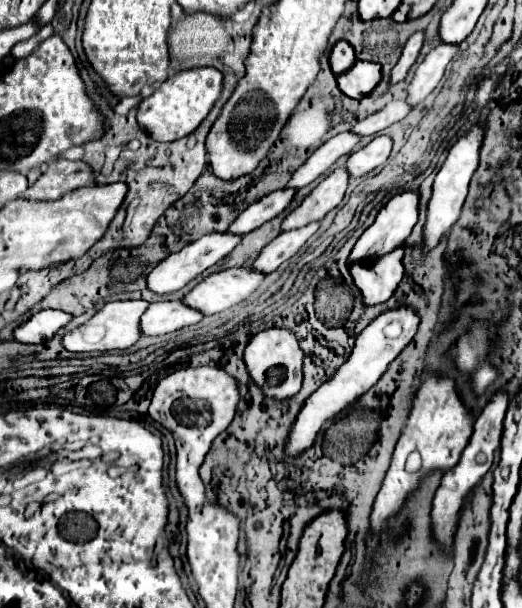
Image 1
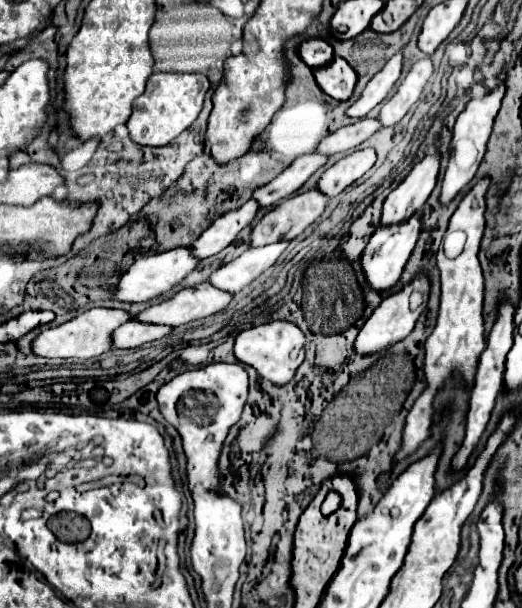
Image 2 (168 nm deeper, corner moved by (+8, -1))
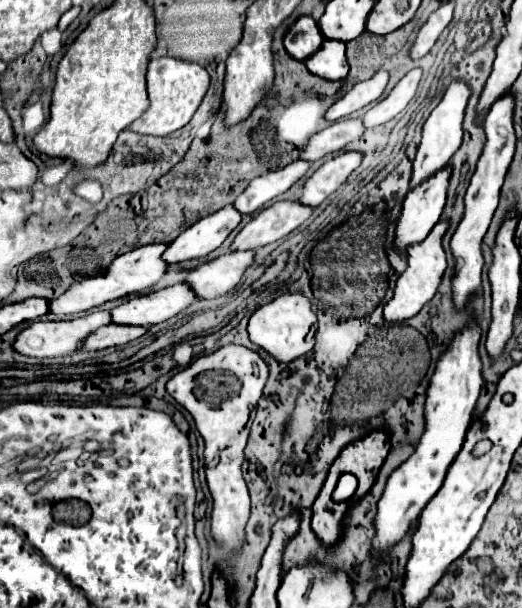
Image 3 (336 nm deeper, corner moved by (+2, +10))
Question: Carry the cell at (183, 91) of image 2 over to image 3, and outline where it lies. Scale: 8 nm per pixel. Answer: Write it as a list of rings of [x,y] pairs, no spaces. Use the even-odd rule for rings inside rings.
[[[152,58],[146,80],[148,80],[150,108],[130,126],[130,130],[138,134],[150,134],[150,136],[168,136],[180,130],[182,126],[186,126],[194,116],[194,112],[198,110],[210,84],[210,76],[206,68],[176,58]]]

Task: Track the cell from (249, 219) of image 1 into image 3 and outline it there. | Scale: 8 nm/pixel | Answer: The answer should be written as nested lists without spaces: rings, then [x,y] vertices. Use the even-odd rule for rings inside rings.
[[[228,204],[218,212],[198,220],[194,226],[190,226],[184,234],[180,234],[174,242],[168,244],[168,252],[164,252],[164,260],[176,264],[176,262],[208,256],[240,224],[240,218],[242,214],[234,208],[234,204]]]

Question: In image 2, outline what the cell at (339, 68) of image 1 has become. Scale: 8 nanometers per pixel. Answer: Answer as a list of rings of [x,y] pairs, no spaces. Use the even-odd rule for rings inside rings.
[[[306,39],[298,45],[298,55],[308,67],[316,69],[328,65],[334,59],[334,49],[324,39]]]

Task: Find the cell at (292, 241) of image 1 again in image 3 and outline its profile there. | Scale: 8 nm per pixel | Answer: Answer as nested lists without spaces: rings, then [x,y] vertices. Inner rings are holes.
[[[232,250],[206,264],[194,268],[188,276],[188,284],[200,292],[200,298],[218,298],[236,288],[246,268],[252,264],[256,250]]]

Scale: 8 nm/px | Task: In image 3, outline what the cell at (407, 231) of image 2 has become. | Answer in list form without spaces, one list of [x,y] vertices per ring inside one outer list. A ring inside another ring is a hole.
[[[444,168],[432,176],[432,180],[420,184],[408,192],[402,212],[394,230],[394,248],[404,252],[408,246],[422,242],[430,228],[440,220],[444,202],[446,202],[446,188],[448,188],[450,168]]]

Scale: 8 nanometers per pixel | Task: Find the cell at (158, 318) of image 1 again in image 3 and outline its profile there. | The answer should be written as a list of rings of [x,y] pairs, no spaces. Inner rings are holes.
[[[108,324],[100,330],[96,330],[92,336],[88,336],[88,342],[84,342],[82,350],[102,350],[112,346],[124,346],[148,332],[146,326],[126,326],[126,324]]]

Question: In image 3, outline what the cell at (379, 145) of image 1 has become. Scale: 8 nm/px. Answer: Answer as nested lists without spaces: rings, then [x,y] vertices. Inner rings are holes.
[[[342,152],[336,158],[324,162],[314,176],[306,182],[304,194],[300,196],[300,202],[318,206],[322,204],[328,196],[332,196],[344,182],[346,178],[360,166],[364,154],[362,152]]]

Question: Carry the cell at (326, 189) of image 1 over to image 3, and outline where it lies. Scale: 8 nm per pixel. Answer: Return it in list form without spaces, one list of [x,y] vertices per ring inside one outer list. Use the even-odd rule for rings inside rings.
[[[298,200],[276,202],[258,212],[258,216],[254,216],[240,230],[240,234],[232,242],[232,250],[252,250],[276,242],[300,228],[312,216],[312,212],[312,206]]]

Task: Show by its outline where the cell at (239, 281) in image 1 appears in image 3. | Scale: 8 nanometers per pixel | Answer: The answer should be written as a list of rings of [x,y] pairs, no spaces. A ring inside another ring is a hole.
[[[174,284],[164,290],[134,296],[128,302],[112,308],[112,322],[152,326],[170,320],[198,300],[200,296],[190,288],[190,284]]]

